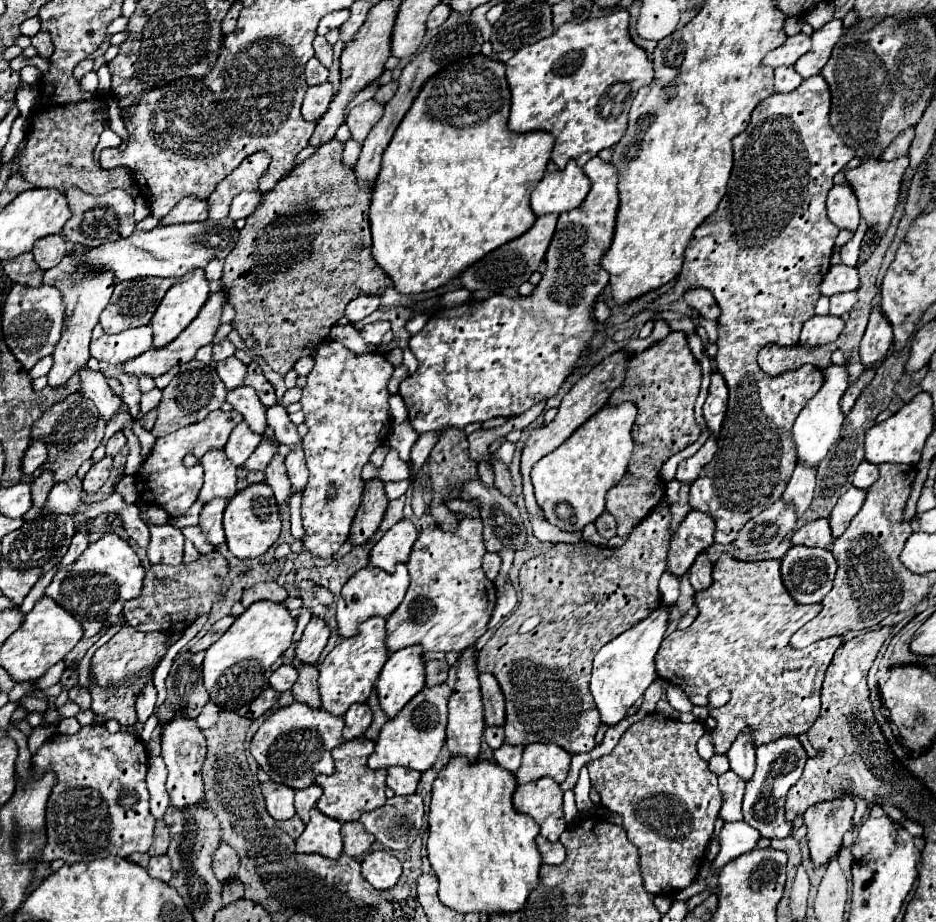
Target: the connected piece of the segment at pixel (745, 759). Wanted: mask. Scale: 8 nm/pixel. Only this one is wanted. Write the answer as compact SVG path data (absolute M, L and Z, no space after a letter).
M743 731L739 739L731 745L731 751L727 753L731 771L735 771L743 781L749 781L755 771L755 745L751 743L751 735Z

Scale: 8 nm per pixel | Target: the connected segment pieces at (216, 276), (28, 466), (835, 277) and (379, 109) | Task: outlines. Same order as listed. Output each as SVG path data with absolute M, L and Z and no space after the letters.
M215 257L207 267L205 267L205 275L209 281L219 281L223 275L223 257Z
M35 441L27 449L29 451L25 451L25 455L23 455L23 467L25 467L23 473L31 475L47 459L47 449L43 447L43 443L35 443Z
M843 264L831 266L829 273L825 275L821 283L821 295L835 295L843 291L857 291L859 287L859 275L857 268Z
M369 99L357 107L353 107L347 115L347 125L351 129L351 137L359 143L365 141L367 133L373 129L373 125L383 117L383 103Z

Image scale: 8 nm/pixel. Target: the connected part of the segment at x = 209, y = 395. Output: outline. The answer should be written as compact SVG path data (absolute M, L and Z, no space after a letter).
M195 359L181 365L177 377L173 377L173 381L163 389L163 399L157 407L159 417L157 417L157 423L151 433L155 437L163 437L163 435L169 435L181 427L203 421L211 411L219 409L225 403L225 395L227 395L227 389L223 385L223 381L219 379L217 371L213 369L213 365L205 365Z

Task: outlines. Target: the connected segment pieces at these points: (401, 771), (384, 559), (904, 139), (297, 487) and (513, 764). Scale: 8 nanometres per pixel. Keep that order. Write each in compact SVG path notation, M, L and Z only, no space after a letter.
M389 767L387 773L387 787L393 789L395 795L413 795L421 779L419 771L407 767Z
M401 519L371 549L371 565L387 573L395 573L397 563L409 561L409 553L417 537L419 537L419 531L415 529L413 521Z
M907 129L907 131L903 131L901 135L897 135L895 137L895 141L883 151L883 159L885 161L889 161L889 159L897 159L899 155L907 155L907 151L909 151L909 145L911 145L911 139L913 139L913 129Z
M291 449L291 453L285 457L285 465L287 465L287 475L291 481L291 493L301 493L307 485L307 467L305 467L305 455L303 451L295 451Z
M505 743L505 745L501 745L499 749L495 749L495 751L493 751L493 759L495 759L499 765L503 765L505 769L509 769L509 771L513 771L513 773L515 773L515 771L519 769L519 765L521 765L523 749L525 749L525 747Z

